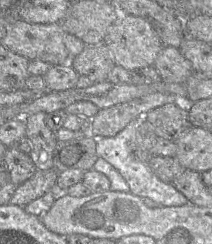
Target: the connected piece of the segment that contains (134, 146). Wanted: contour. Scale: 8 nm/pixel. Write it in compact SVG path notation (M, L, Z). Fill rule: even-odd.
M143 118L132 120L122 131L113 137L97 138L97 154L110 163L125 179L130 192L140 198L149 198L162 206L182 206L188 199L172 183L165 183L152 171L149 160L156 134L152 126Z

